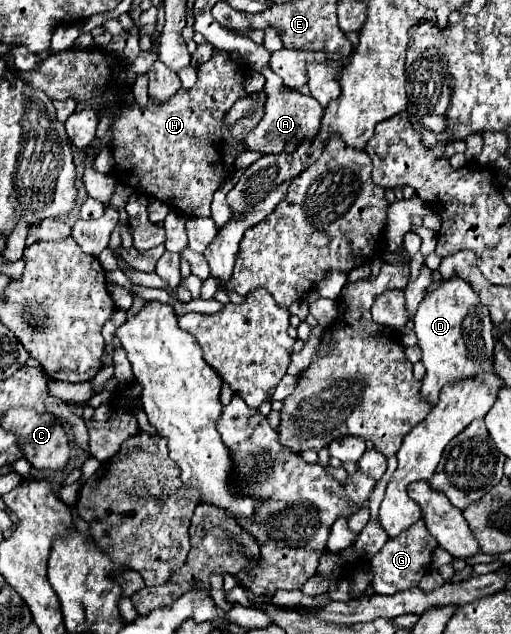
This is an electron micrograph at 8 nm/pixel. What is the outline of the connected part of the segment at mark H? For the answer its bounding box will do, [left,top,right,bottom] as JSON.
[16,48,264,216]

